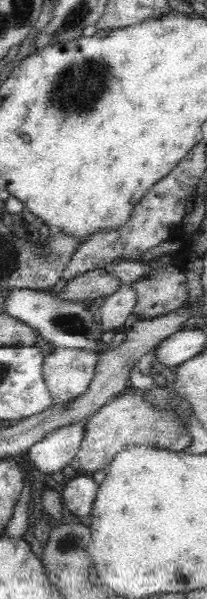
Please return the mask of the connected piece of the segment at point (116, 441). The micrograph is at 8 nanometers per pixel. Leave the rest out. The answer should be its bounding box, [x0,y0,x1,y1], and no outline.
[77,390,191,471]

